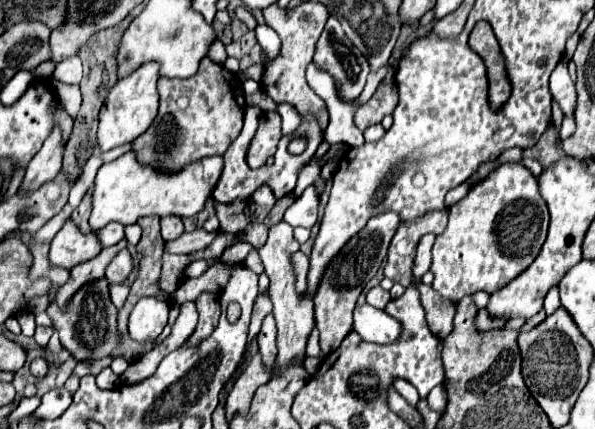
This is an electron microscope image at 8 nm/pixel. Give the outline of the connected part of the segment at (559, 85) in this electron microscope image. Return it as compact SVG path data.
M562 58L562 60L558 62L558 66L554 68L554 72L552 72L552 76L550 76L550 92L552 92L554 98L558 100L562 112L564 112L566 116L572 116L572 114L574 114L576 92L574 92L574 82L572 82L570 76L568 76L566 64L568 64L568 60Z

